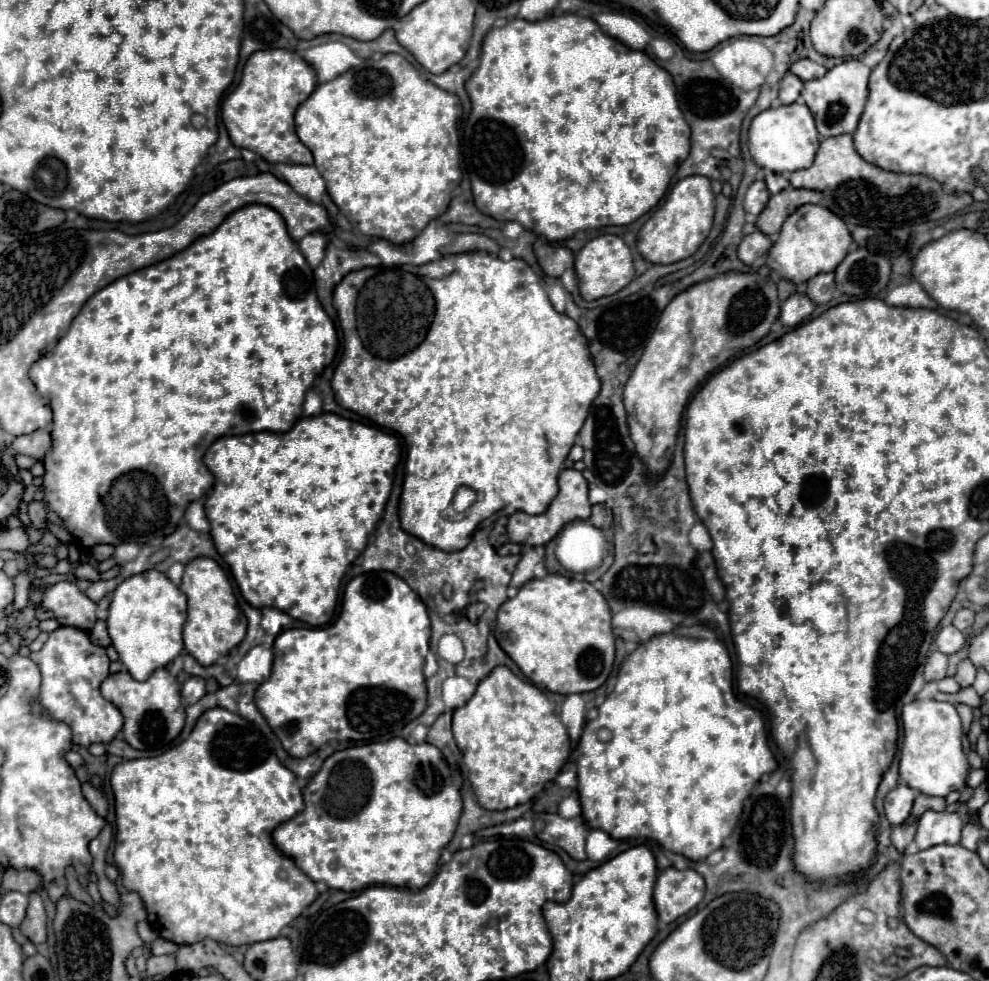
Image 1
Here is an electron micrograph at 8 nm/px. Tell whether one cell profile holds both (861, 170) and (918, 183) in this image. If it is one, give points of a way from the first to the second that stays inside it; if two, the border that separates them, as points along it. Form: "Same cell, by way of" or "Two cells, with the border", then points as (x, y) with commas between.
Same cell, by way of (909, 177)

